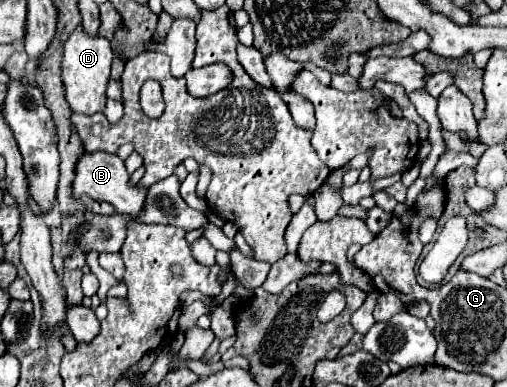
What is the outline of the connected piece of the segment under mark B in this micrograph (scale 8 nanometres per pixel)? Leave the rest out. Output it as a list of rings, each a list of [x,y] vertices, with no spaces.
[[[84,151],[80,161],[74,167],[74,181],[72,181],[72,195],[78,197],[82,193],[86,193],[90,199],[96,201],[106,201],[110,205],[114,205],[114,209],[122,215],[132,215],[136,217],[142,209],[142,201],[146,195],[146,189],[140,187],[130,187],[128,185],[128,171],[124,167],[124,161],[118,155],[112,153],[104,153],[104,151],[96,151],[96,153],[88,153]]]

